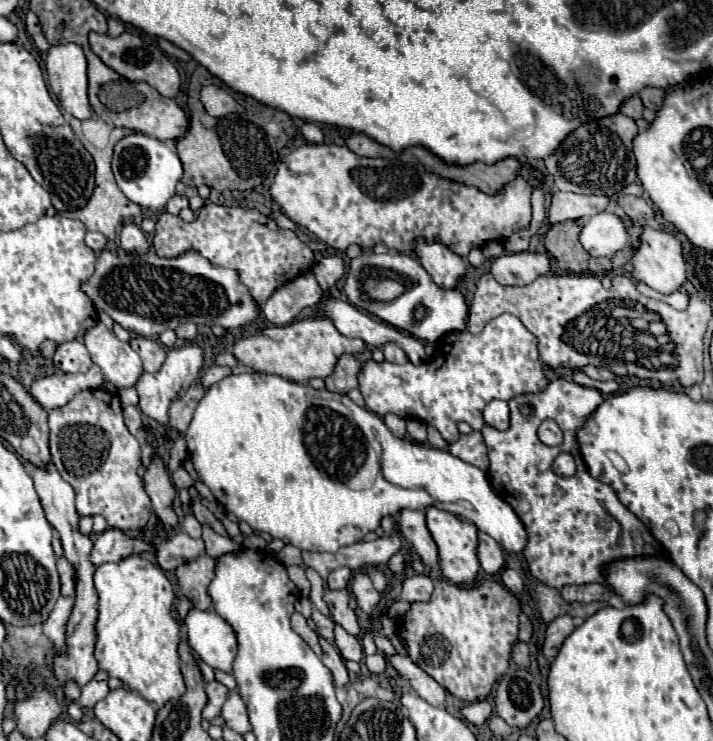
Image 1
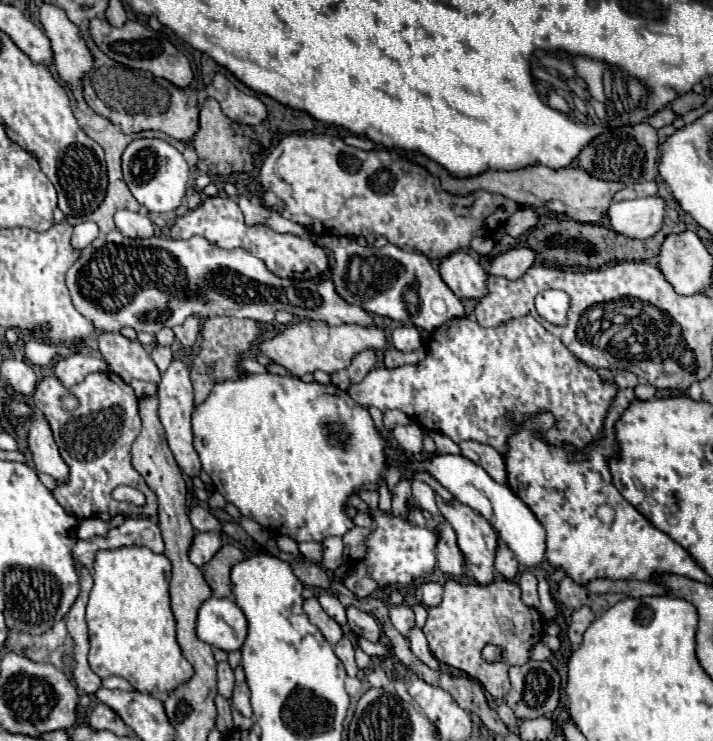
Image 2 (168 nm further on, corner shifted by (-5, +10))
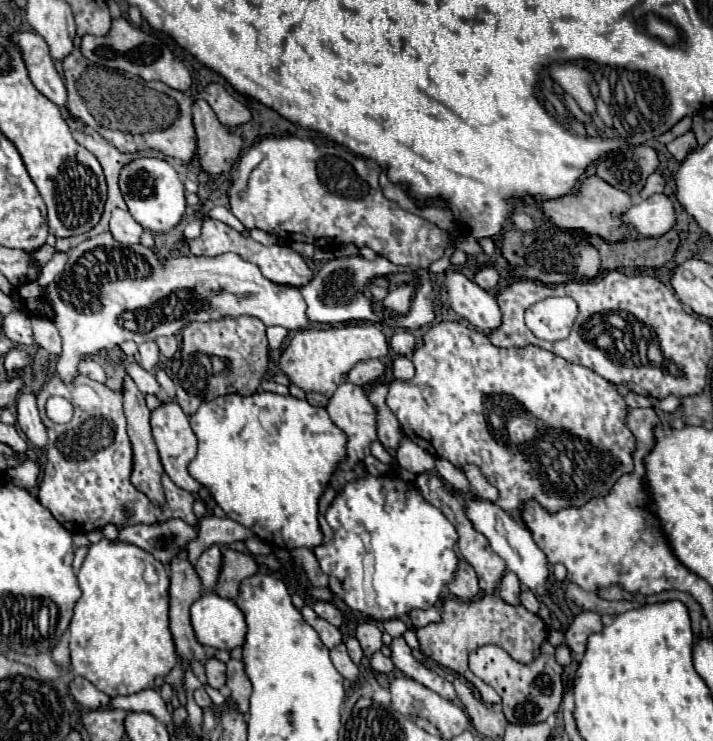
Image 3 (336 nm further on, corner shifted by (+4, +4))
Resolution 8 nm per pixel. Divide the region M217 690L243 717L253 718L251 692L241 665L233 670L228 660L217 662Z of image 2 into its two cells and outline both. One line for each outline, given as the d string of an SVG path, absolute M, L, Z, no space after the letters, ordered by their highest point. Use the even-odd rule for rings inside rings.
M228 660L217 662L217 690L221 697L232 698L235 687L235 670L230 667Z
M241 665L235 669L235 687L230 702L243 717L253 718L251 692Z

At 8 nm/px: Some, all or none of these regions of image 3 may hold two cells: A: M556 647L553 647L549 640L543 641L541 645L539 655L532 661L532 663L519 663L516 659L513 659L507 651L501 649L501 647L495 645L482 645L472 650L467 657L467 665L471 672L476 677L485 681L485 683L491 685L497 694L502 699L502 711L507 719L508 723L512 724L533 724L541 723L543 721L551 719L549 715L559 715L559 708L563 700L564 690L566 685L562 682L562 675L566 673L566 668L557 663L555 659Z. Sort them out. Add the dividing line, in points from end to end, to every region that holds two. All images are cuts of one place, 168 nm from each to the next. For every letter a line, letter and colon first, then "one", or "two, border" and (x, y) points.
A: one

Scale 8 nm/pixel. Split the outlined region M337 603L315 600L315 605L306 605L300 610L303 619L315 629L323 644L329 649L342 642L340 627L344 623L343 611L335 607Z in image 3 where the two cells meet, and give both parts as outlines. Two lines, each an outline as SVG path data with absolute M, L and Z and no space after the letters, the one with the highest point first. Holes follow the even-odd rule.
M315 600L312 609L316 615L319 615L319 618L325 619L332 626L340 628L344 623L343 611L341 610L339 613L339 609L335 607L336 605L337 603Z
M305 604L300 612L308 625L311 625L316 633L319 634L321 641L326 647L332 649L342 642L342 631L340 631L338 627L332 626L331 623L325 621L325 619L319 618L319 615L315 614L311 606L309 607L309 605Z

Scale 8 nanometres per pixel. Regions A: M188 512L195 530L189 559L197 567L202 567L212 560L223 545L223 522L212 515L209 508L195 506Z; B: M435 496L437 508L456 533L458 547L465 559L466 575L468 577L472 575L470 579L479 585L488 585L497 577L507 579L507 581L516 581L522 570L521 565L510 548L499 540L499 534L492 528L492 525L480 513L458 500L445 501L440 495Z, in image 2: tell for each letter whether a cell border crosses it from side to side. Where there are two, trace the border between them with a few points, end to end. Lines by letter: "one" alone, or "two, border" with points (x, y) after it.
A: two, border (195, 532), (215, 531), (222, 534)
B: two, border (499, 540), (493, 561), (494, 570), (498, 576)

